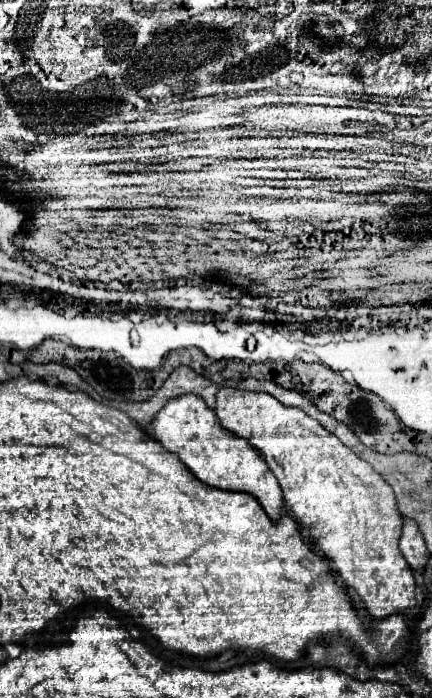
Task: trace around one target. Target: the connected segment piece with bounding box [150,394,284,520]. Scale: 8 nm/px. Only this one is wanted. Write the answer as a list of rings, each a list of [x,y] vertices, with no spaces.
[[[196,394],[170,398],[150,422],[150,432],[166,450],[178,454],[178,458],[204,484],[220,490],[252,494],[272,520],[282,514],[282,490],[264,458],[246,440],[224,430],[216,418],[216,412],[210,410],[206,402],[202,402],[202,398],[198,398]]]

